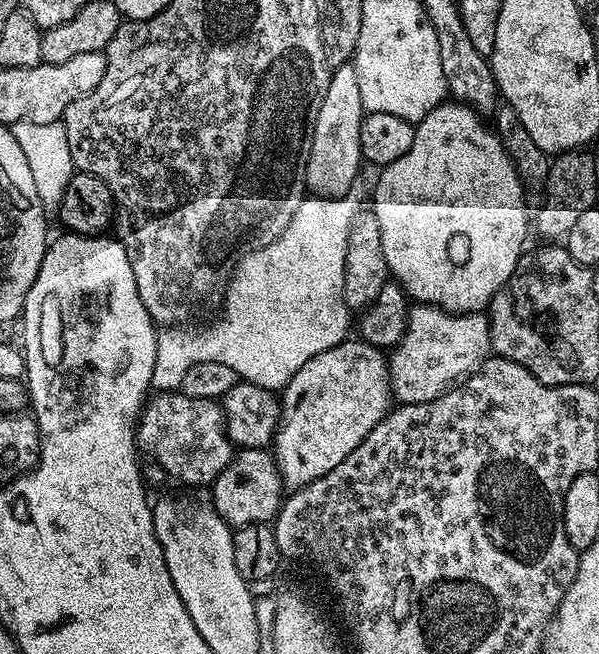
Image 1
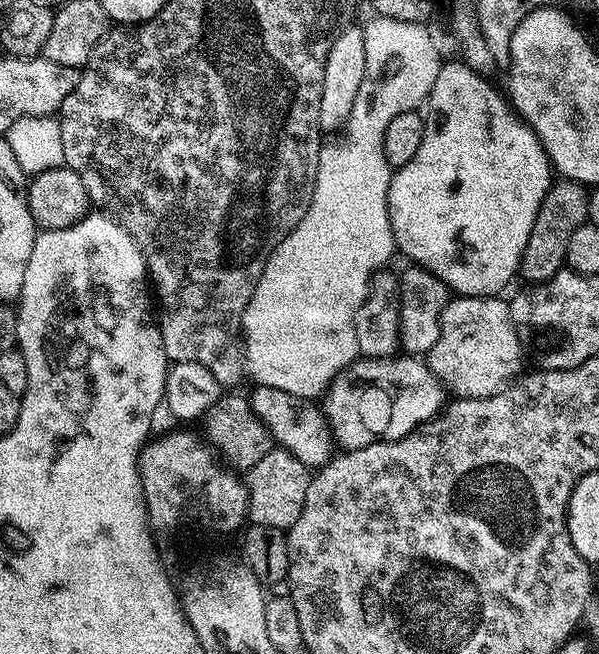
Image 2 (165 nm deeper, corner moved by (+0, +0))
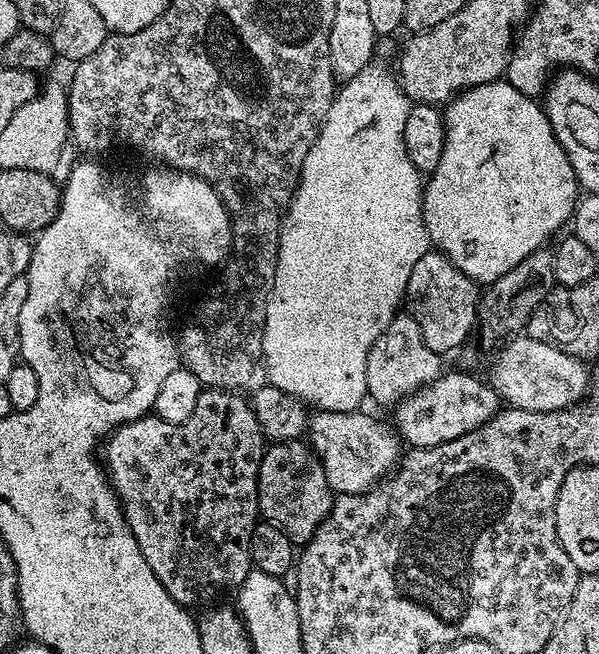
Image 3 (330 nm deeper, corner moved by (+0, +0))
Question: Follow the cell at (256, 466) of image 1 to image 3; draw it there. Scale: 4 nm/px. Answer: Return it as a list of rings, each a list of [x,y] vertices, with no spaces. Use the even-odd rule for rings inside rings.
[[[303,439],[287,440],[281,444],[265,447],[264,457],[258,470],[260,516],[267,523],[278,526],[278,530],[282,530],[282,534],[286,534],[286,538],[290,538],[294,546],[303,546],[308,543],[308,539],[315,534],[318,526],[322,526],[322,522],[330,514],[333,499],[332,488],[326,482],[326,470],[316,457],[316,453]]]

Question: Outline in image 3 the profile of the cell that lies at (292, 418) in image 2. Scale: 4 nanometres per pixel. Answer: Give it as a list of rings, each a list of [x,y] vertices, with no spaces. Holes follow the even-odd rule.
[[[364,410],[355,412],[317,411],[308,421],[306,440],[326,470],[326,482],[331,486],[333,493],[341,496],[367,492],[368,489],[377,487],[402,459],[402,440],[395,427],[388,425],[387,428],[382,421],[367,416]]]

